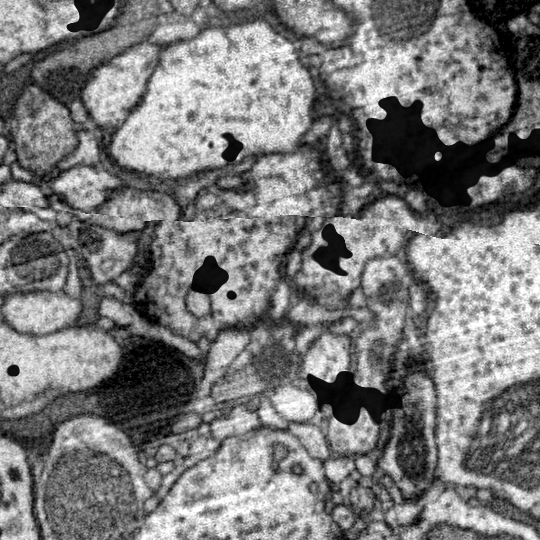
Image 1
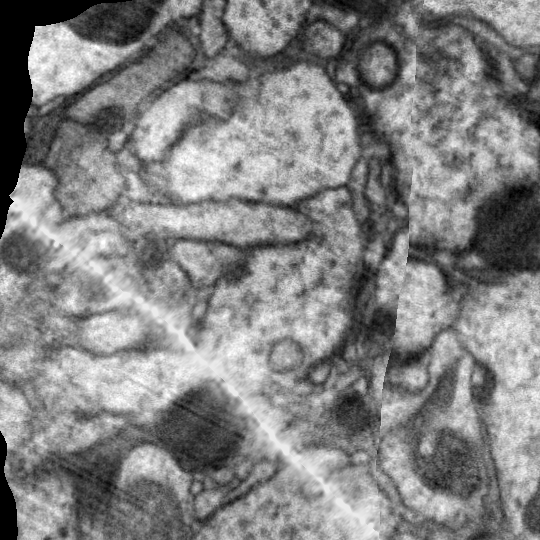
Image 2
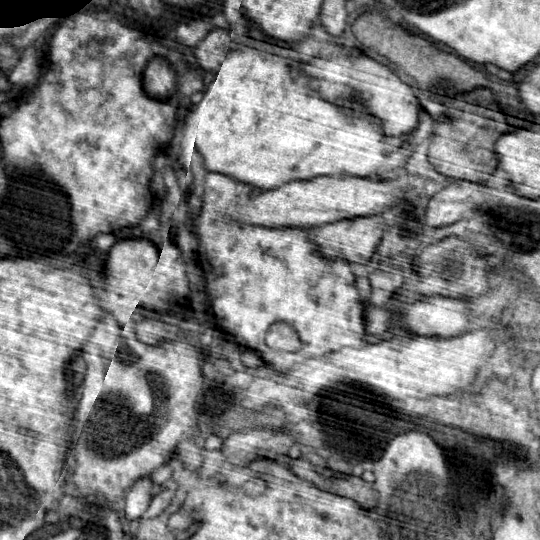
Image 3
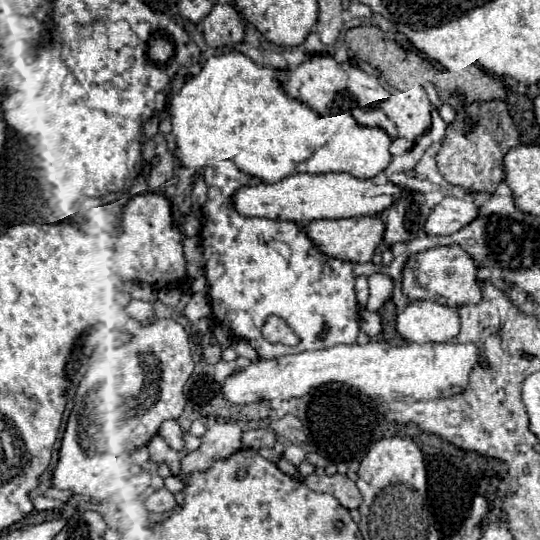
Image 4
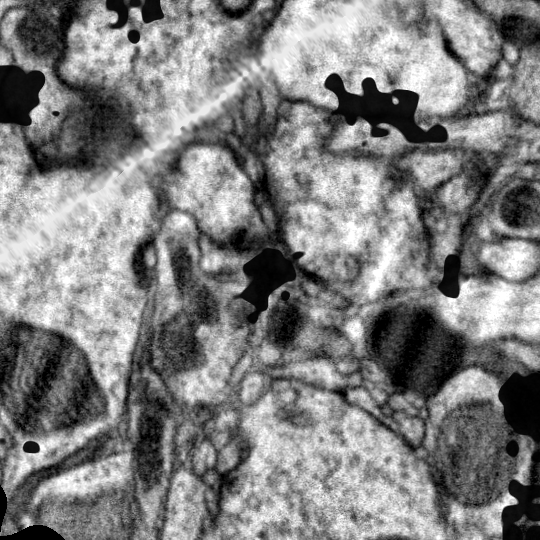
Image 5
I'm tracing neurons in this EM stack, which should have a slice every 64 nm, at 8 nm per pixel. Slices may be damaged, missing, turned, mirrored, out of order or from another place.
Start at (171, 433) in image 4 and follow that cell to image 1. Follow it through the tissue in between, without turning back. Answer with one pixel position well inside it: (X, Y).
(311, 438)

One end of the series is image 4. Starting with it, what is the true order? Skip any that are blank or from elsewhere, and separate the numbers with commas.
4, 3, 2, 5, 1

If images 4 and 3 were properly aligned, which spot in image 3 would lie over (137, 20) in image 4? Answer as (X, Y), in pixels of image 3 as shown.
(133, 53)

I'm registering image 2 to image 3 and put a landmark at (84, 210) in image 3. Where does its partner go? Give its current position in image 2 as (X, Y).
(461, 225)

